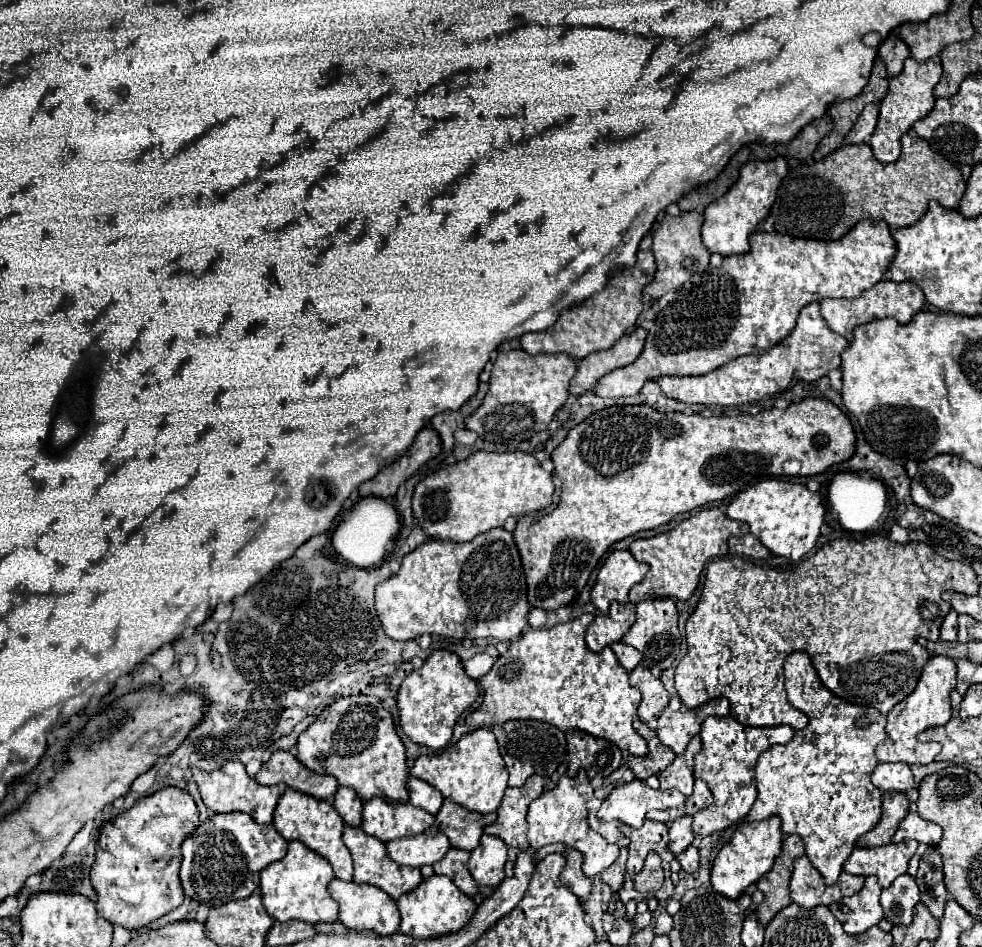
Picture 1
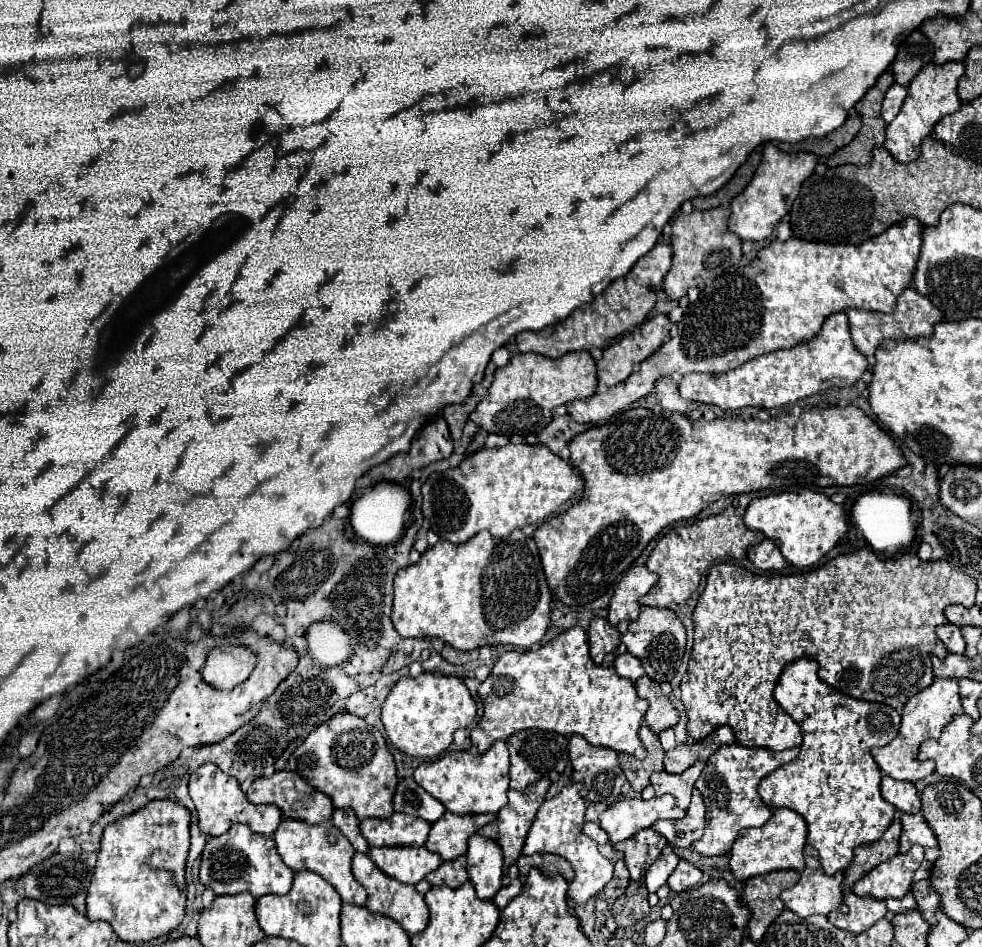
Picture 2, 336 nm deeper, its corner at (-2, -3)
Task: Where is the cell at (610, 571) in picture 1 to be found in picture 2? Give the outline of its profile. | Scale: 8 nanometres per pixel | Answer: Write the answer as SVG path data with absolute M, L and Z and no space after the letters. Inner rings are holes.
M645 565L631 567L617 585L609 603L609 623L617 627L621 621L635 621L639 617L639 597L657 583L657 575Z

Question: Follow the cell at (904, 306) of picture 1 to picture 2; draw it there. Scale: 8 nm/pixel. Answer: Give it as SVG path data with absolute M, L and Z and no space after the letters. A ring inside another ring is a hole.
M905 289L903 295L897 301L897 309L893 313L875 313L875 311L863 311L863 309L849 309L847 311L849 323L851 323L851 339L855 347L871 357L879 343L883 339L893 339L893 341L905 341L905 339L915 339L915 337L929 337L933 335L935 323L941 321L941 311L921 293L915 289Z

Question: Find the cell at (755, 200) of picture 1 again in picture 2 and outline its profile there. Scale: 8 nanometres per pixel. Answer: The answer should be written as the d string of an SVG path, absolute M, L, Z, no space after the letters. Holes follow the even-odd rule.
M773 143L765 145L763 159L751 179L751 183L731 201L729 229L739 235L743 241L765 241L771 237L775 225L791 211L793 201L797 199L803 181L813 173L817 165L815 153L783 153Z

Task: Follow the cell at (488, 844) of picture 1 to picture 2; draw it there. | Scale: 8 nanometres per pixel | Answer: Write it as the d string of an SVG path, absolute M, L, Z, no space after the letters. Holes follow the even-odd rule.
M473 833L467 849L467 873L477 891L477 897L485 901L493 899L493 895L501 889L503 875L501 847L493 839Z

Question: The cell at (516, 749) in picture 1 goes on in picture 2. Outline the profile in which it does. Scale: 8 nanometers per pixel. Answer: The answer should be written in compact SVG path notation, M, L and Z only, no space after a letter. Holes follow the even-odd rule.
M519 731L507 739L509 753L511 753L511 789L521 791L523 787L537 783L543 777L549 777L553 783L559 779L563 773L565 765L569 763L569 753L567 753L567 737L559 733L549 733L549 731Z

